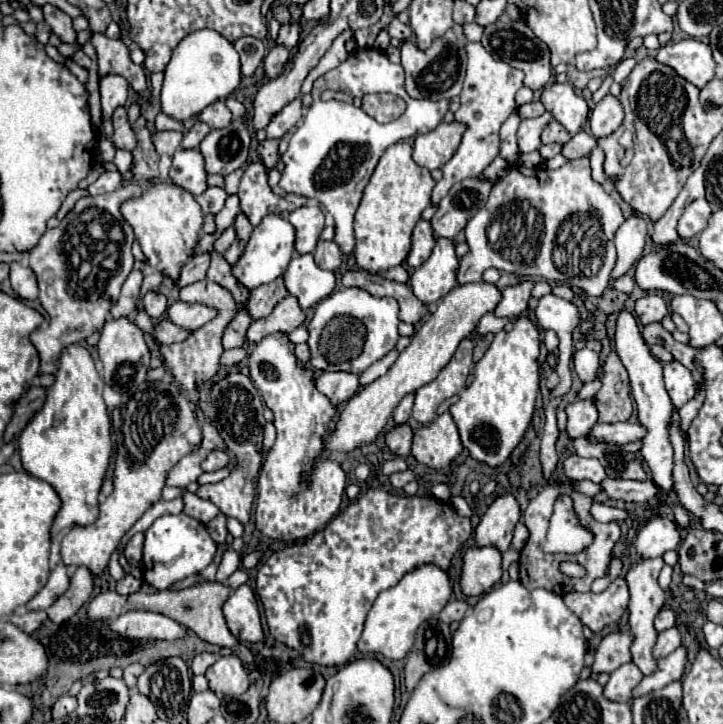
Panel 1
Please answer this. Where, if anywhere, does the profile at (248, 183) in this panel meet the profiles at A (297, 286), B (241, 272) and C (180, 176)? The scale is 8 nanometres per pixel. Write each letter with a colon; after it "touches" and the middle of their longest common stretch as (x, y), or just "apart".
A: apart
B: touches (265, 216)
C: apart

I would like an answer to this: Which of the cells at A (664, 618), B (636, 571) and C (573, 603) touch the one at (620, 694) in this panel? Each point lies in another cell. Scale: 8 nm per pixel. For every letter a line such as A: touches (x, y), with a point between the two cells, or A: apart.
A: apart
B: touches (638, 668)
C: apart

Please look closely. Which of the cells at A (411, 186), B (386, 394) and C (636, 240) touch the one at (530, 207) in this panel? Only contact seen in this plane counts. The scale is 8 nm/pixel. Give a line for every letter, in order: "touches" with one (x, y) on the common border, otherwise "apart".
A: apart
B: touches (469, 283)
C: touches (614, 241)

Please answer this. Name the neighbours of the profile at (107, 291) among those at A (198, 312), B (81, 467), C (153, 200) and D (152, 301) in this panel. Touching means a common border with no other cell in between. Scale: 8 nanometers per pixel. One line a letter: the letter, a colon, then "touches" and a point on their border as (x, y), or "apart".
A: apart
B: touches (61, 354)
C: touches (125, 218)
D: apart

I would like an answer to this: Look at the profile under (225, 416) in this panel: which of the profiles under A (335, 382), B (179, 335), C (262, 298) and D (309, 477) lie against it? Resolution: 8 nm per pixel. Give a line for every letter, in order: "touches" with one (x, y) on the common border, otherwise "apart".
A: apart
B: apart
C: apart
D: touches (257, 388)

